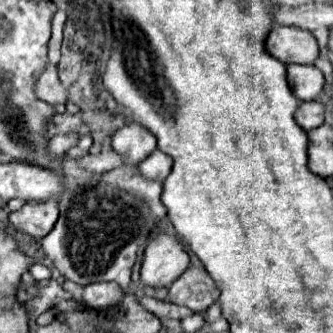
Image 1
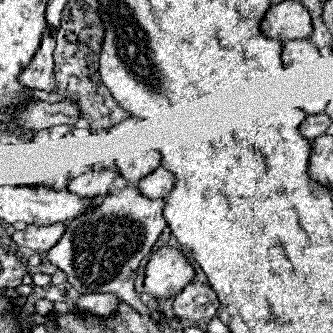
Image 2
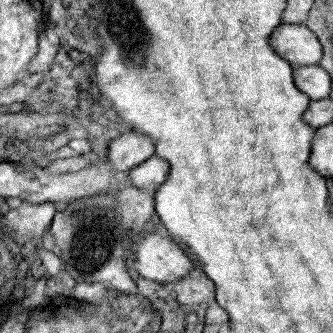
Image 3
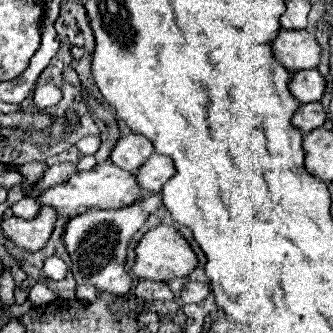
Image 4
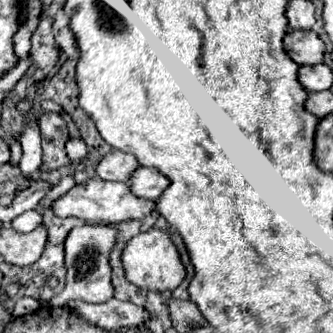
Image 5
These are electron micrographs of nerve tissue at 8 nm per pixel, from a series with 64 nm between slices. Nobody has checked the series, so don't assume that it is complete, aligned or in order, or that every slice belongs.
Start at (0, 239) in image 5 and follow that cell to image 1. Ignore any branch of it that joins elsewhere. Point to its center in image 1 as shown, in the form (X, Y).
(36, 219)

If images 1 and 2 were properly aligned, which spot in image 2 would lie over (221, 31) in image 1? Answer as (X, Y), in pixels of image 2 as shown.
(219, 22)

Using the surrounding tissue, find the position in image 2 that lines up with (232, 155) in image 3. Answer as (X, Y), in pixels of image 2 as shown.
(234, 167)

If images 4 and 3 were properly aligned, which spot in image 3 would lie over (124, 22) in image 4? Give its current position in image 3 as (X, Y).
(131, 24)

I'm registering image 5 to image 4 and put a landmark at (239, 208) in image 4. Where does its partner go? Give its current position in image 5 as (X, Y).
(232, 219)

